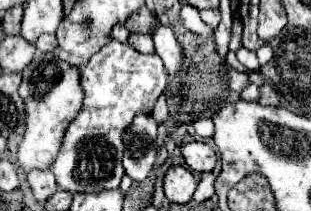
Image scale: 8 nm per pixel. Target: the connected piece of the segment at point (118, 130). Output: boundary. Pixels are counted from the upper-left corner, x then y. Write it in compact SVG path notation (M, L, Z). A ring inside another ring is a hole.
M112 41L80 69L80 87L84 91L84 103L76 119L68 125L68 133L64 135L60 153L52 165L52 173L58 181L58 187L68 193L100 193L104 189L118 189L124 177L122 135L132 127L136 113L150 113L154 109L156 99L166 89L164 65L158 55L142 55L128 45Z

